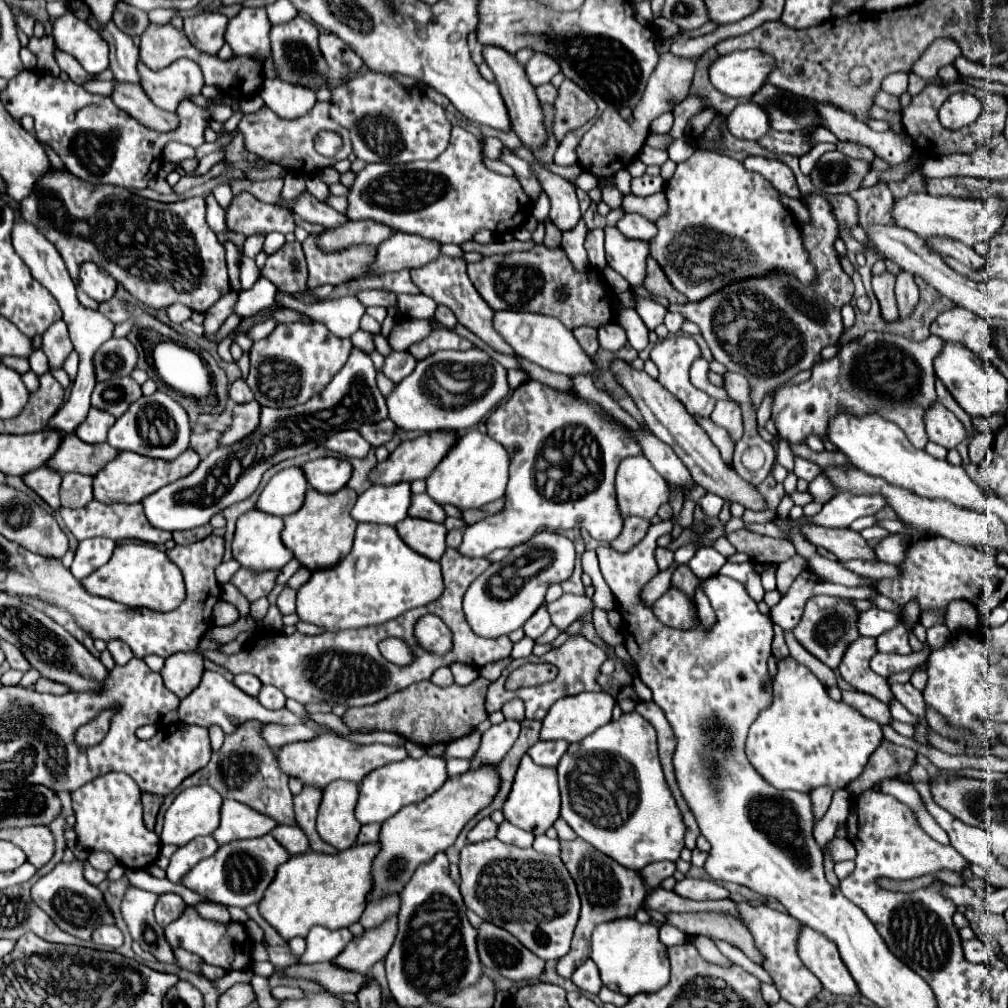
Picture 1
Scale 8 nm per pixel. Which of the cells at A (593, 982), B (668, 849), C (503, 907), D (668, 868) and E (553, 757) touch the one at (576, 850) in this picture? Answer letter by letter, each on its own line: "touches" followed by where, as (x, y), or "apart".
A: touches (578, 966)
B: touches (606, 855)
C: touches (579, 902)
D: touches (641, 879)
E: apart

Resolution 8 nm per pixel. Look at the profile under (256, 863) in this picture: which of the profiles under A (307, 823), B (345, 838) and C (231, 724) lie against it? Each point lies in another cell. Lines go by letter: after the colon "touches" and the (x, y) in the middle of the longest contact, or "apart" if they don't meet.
A: apart
B: apart
C: apart

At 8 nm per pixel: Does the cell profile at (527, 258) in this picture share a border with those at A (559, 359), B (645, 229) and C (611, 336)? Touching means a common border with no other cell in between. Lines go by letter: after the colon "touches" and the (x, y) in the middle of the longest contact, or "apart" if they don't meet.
A: touches (538, 313)
B: apart
C: touches (605, 323)

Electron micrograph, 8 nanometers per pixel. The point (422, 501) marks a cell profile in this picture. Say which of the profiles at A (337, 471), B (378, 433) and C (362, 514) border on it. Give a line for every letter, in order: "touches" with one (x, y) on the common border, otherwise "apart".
A: apart
B: apart
C: touches (409, 505)

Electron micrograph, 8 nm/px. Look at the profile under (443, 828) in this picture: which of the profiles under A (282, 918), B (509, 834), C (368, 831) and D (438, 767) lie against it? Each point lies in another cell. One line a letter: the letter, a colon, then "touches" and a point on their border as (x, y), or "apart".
A: touches (372, 872)
B: apart
C: touches (380, 831)
D: touches (415, 803)

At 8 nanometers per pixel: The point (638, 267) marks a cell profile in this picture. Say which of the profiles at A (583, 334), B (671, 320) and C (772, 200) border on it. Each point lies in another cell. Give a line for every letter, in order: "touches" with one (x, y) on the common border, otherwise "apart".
A: apart
B: apart
C: touches (648, 248)

